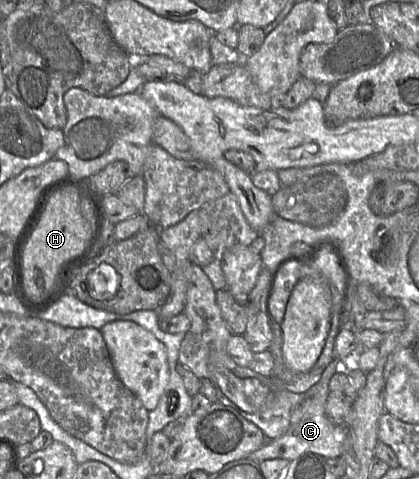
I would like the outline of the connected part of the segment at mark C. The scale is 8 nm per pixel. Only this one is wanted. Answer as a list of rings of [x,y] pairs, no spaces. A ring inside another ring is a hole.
[[[354,354],[349,360],[343,361],[335,358],[324,370],[321,379],[305,394],[303,401],[295,407],[290,415],[290,425],[287,432],[273,440],[267,440],[258,450],[250,454],[249,459],[260,463],[268,459],[293,459],[305,454],[316,453],[324,458],[338,458],[345,449],[346,428],[335,426],[326,416],[325,405],[330,394],[329,383],[332,376],[339,370],[346,370],[349,363],[353,363]]]

